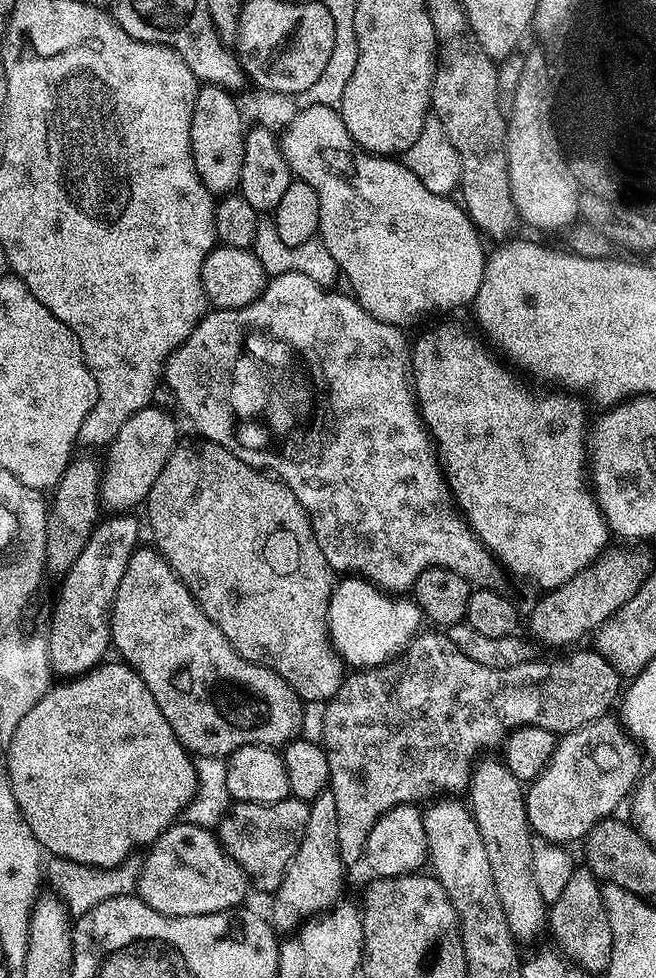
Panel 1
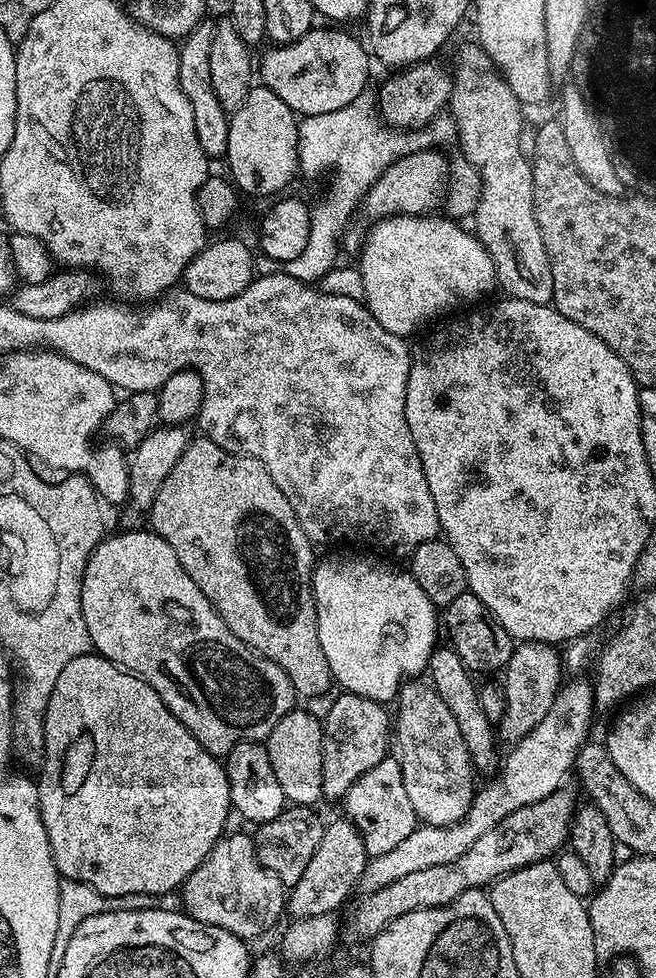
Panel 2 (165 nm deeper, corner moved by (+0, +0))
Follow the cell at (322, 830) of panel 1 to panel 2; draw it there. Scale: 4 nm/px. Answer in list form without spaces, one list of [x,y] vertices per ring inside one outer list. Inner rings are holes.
[[[341,691],[336,697],[330,714],[326,714],[322,723],[322,790],[323,799],[343,801],[344,796],[378,762],[389,755],[390,748],[390,712],[379,700],[362,698],[353,692]]]

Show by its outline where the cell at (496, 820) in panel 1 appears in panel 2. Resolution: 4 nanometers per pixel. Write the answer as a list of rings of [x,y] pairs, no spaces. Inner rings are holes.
[[[437,646],[432,652],[432,657],[426,669],[426,676],[434,685],[441,698],[450,706],[450,714],[454,714],[454,722],[458,722],[458,730],[462,730],[462,742],[466,742],[466,750],[472,755],[472,767],[488,772],[492,767],[497,767],[496,744],[498,745],[498,732],[493,721],[486,718],[480,701],[480,689],[473,673],[458,658],[458,654],[451,646]]]

